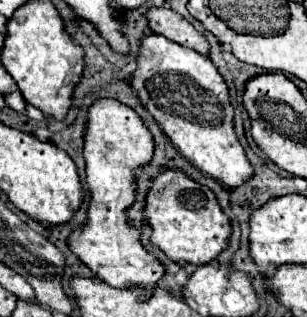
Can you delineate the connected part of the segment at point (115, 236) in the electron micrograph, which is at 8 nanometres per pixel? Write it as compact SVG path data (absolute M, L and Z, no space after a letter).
M98 100L88 112L88 128L84 140L86 182L92 192L92 204L84 230L74 232L68 244L72 252L82 262L86 262L102 282L114 288L142 286L146 290L142 300L148 300L154 288L160 286L166 268L152 252L142 246L142 232L136 226L130 226L126 210L136 202L138 176L134 170L146 166L152 160L154 138L132 108L120 104L118 100Z

